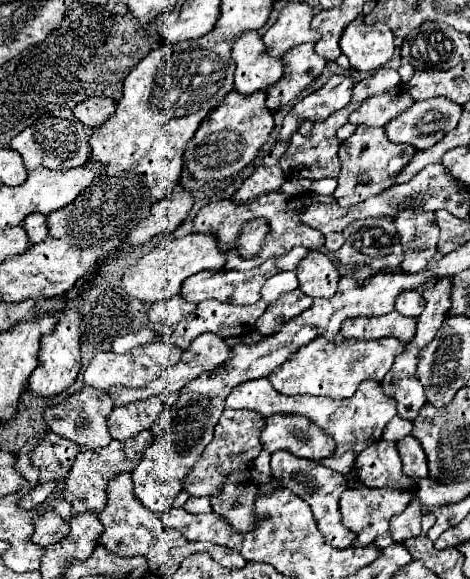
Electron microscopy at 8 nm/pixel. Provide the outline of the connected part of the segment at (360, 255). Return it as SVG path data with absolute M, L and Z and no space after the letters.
M365 218L351 224L351 228L345 230L345 244L335 252L335 258L341 264L353 264L353 266L371 266L373 270L395 270L403 262L399 234L395 228L393 218Z

